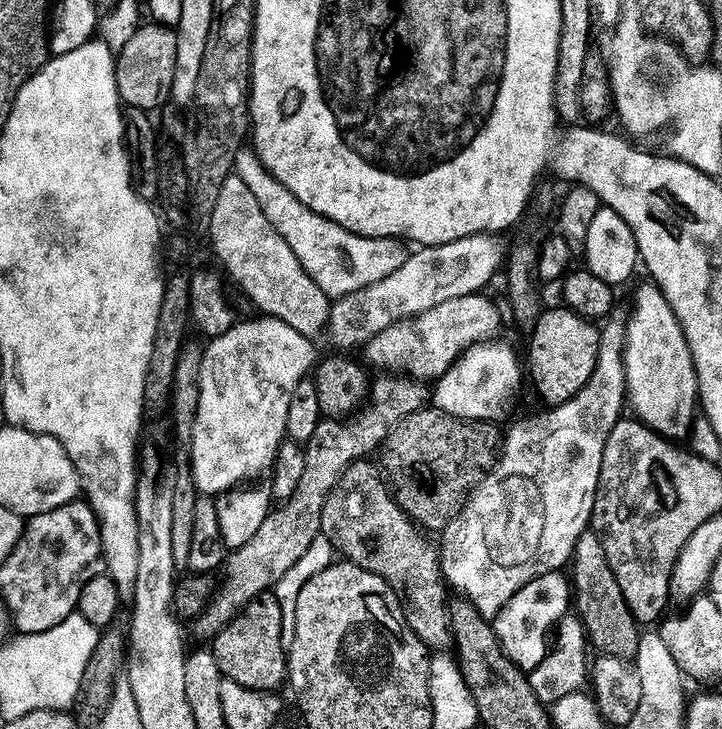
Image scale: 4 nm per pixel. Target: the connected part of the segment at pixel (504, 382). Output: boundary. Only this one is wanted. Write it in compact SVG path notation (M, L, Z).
M492 342L487 344L476 344L475 347L469 348L467 352L461 356L460 360L454 365L446 375L440 377L438 383L435 385L434 388L434 404L435 407L439 408L440 411L445 412L446 414L450 414L454 418L462 418L463 420L486 420L489 422L501 422L500 420L504 420L507 418L508 415L512 412L512 407L516 404L516 399L520 396L520 368L522 372L522 364L516 361L516 356L514 353L511 352L510 349L507 348L506 345L500 344L501 342Z

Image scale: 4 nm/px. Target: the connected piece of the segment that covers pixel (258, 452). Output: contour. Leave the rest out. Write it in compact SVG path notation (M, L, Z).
M259 318L237 323L226 334L215 337L208 349L203 349L201 359L201 396L198 398L197 418L193 426L190 445L190 465L193 482L200 494L217 497L221 492L252 482L259 472L267 473L276 463L281 444L288 431L286 417L290 398L301 380L309 379L318 363L316 348L311 339L298 330L286 326L281 320Z

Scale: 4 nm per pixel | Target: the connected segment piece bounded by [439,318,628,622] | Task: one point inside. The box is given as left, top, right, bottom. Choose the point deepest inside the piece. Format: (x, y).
(563, 451)

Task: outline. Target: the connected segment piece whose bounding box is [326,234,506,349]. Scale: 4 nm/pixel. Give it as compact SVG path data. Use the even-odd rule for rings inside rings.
M485 234L413 251L402 270L394 270L390 278L382 278L382 282L374 282L366 290L339 297L328 313L327 335L332 335L340 348L363 349L400 320L414 320L426 314L426 310L442 306L442 302L483 293L496 271L499 268L501 271L506 264L506 248L496 240L499 239L495 235Z

